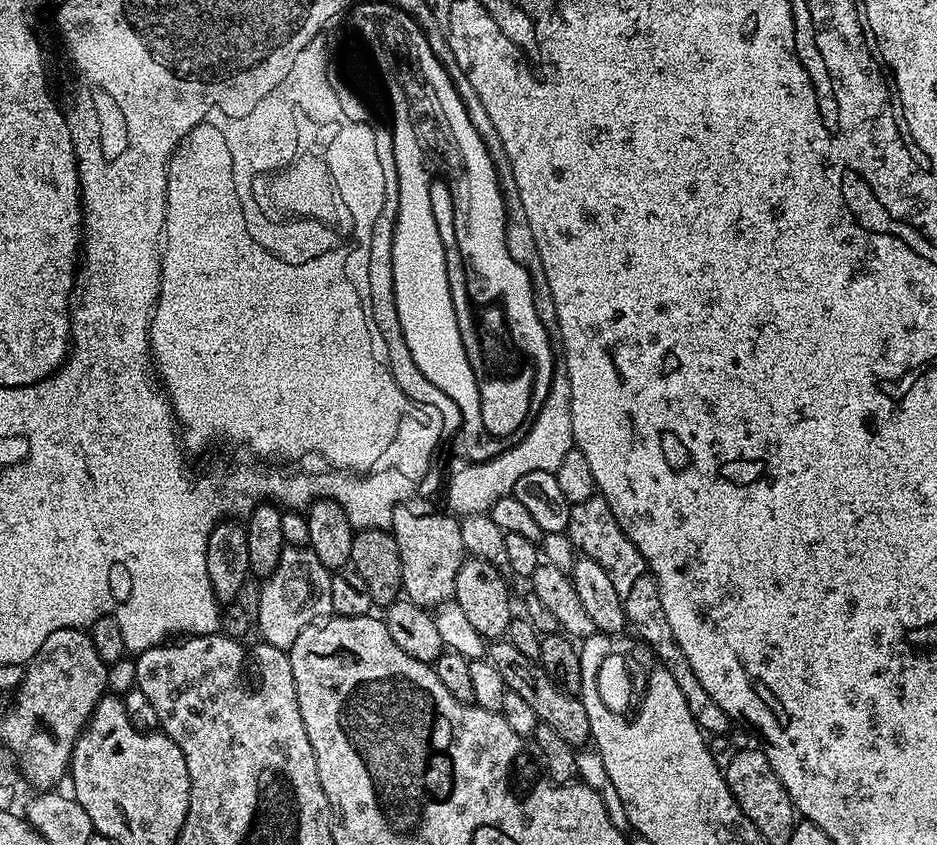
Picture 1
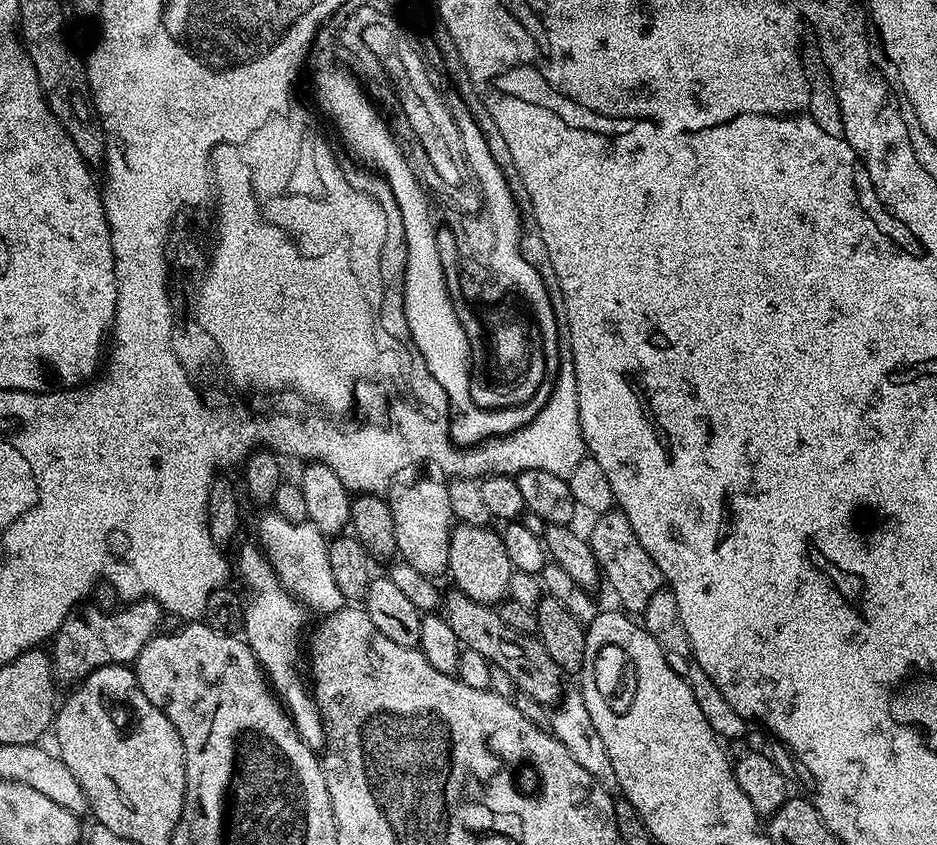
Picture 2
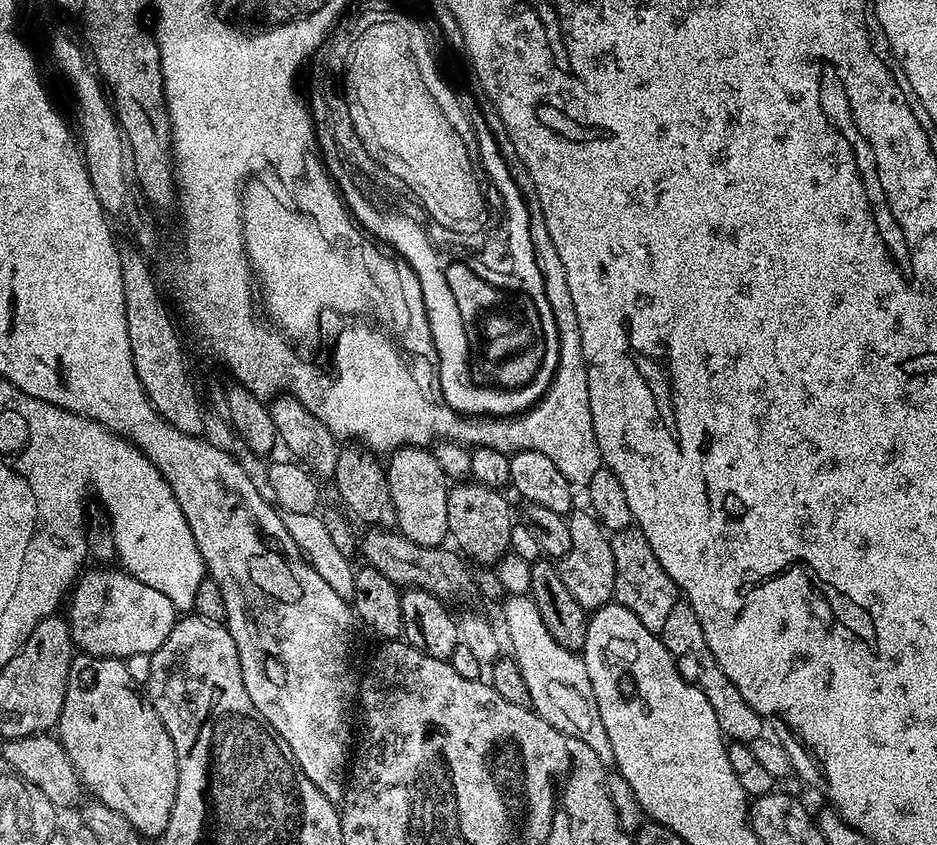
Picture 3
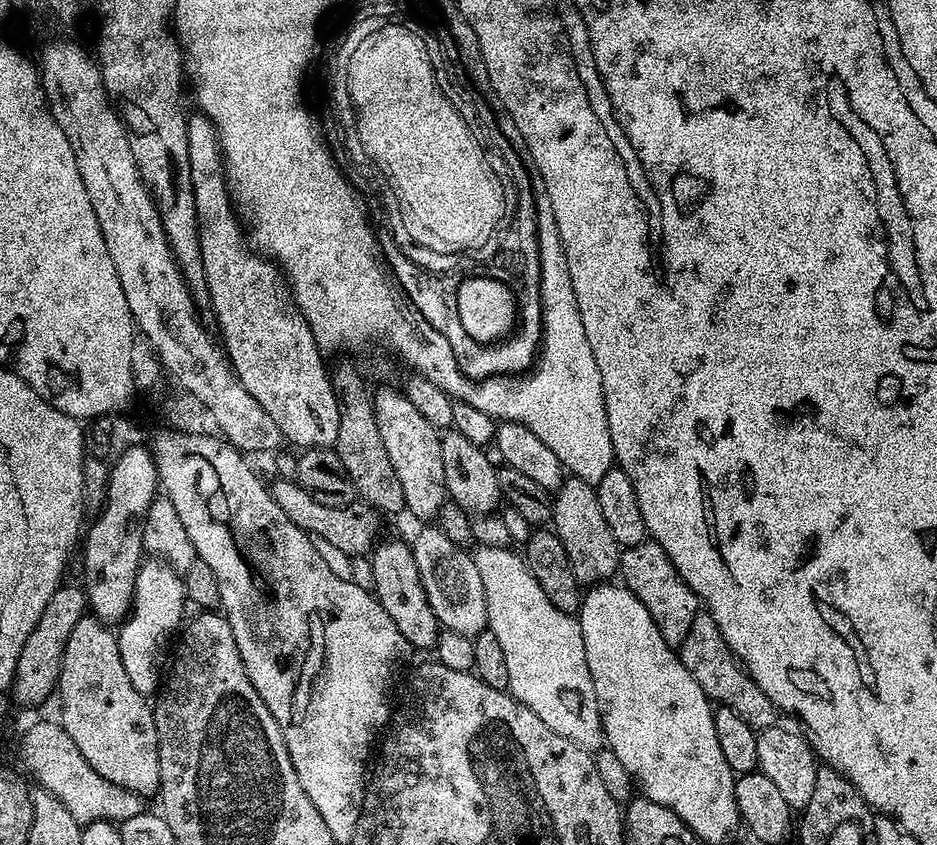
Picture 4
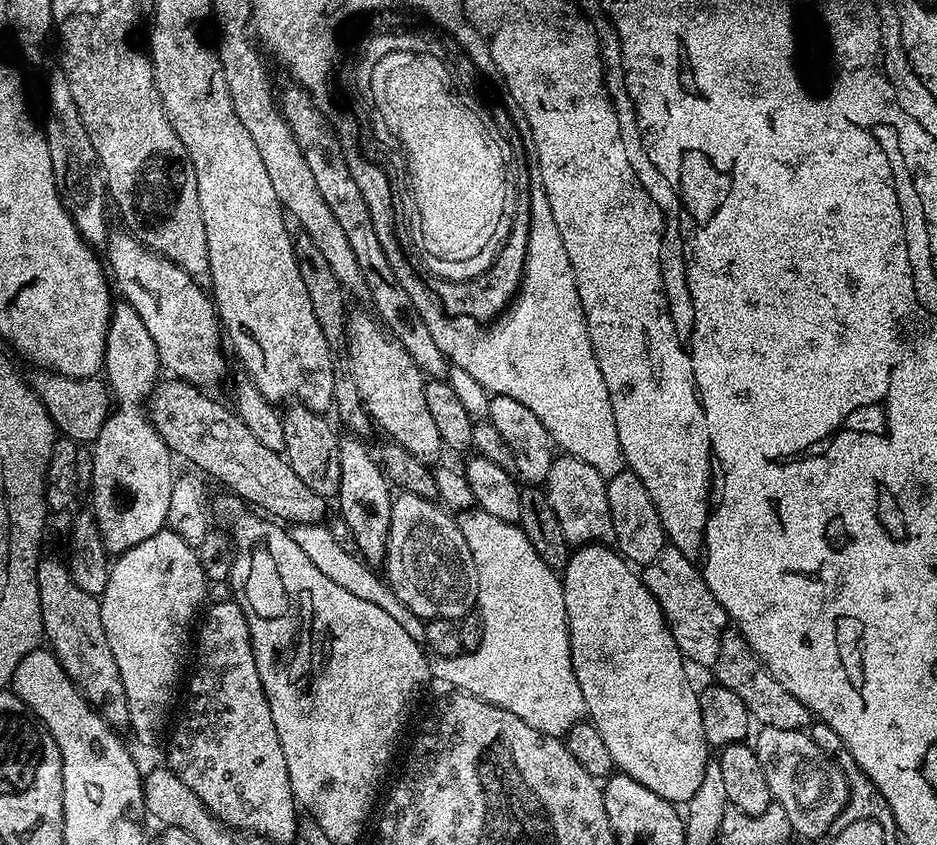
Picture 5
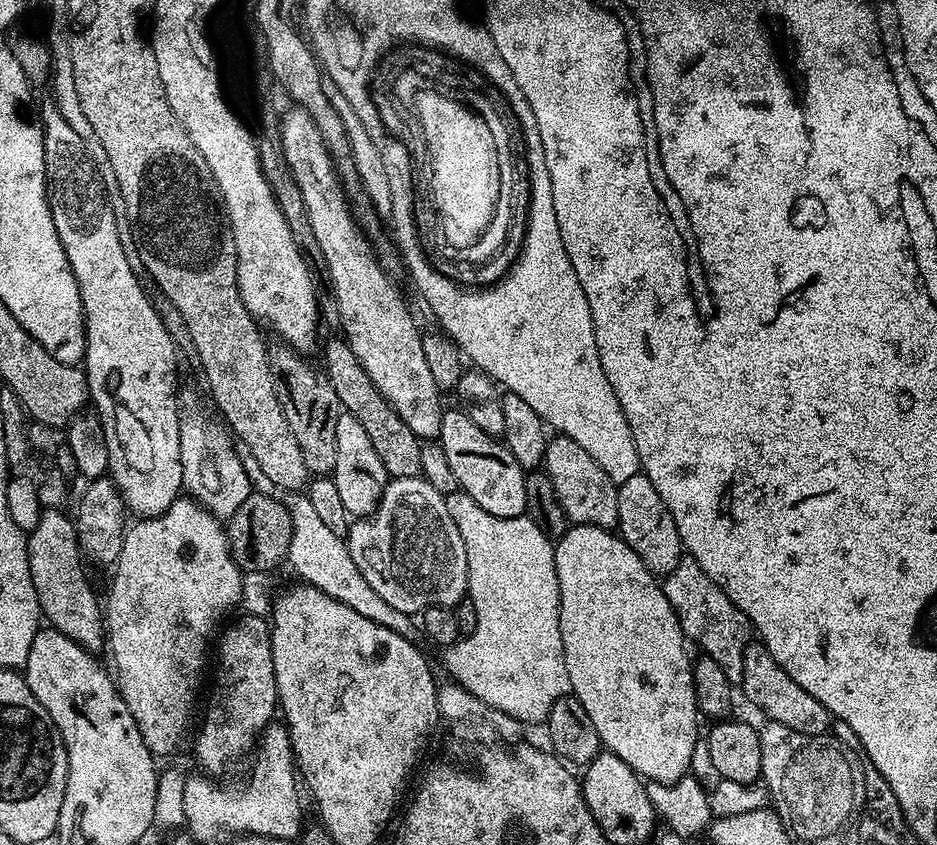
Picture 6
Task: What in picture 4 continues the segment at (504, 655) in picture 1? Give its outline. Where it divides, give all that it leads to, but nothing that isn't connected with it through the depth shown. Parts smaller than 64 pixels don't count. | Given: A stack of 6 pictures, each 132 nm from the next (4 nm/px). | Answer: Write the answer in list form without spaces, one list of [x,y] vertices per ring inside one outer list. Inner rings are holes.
[[[276,478],[276,481],[271,481],[270,491],[274,502],[282,506],[282,514],[286,514],[286,518],[290,518],[294,526],[311,534],[317,541],[325,540],[348,557],[368,556],[377,543],[376,531],[380,528],[379,522],[376,521],[378,513],[368,504],[353,502],[341,508],[322,506],[322,502],[314,502],[308,491],[292,478]]]

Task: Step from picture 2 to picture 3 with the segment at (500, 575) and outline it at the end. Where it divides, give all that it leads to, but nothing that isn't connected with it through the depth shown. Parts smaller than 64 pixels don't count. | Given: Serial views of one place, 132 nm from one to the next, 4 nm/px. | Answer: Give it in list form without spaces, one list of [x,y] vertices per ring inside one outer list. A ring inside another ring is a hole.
[[[456,482],[449,487],[446,502],[448,535],[454,540],[456,536],[455,547],[469,561],[477,565],[495,565],[496,561],[512,547],[510,534],[514,517],[512,517],[512,508],[508,505],[508,500],[504,495],[501,489],[491,488],[477,482]]]

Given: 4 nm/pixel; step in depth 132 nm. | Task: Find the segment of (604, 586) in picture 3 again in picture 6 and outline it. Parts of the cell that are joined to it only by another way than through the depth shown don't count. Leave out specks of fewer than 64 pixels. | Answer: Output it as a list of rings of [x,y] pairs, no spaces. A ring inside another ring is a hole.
[[[553,435],[544,451],[543,471],[548,473],[550,482],[554,482],[554,494],[558,498],[558,506],[566,514],[569,525],[589,524],[609,530],[616,528],[618,522],[618,485],[606,474],[578,442],[569,436]]]

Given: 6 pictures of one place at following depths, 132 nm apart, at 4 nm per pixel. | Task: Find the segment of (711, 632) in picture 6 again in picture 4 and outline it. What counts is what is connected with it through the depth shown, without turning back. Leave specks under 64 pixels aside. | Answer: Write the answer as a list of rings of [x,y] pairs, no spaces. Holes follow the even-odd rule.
[[[651,538],[644,539],[633,548],[623,549],[618,576],[623,587],[629,588],[634,598],[638,598],[638,602],[642,602],[646,610],[650,610],[650,618],[654,618],[658,634],[666,638],[671,648],[679,649],[686,634],[690,634],[694,618],[702,611],[702,601],[696,597],[694,590],[690,590],[690,586],[686,586],[678,570],[674,570],[674,562],[670,562],[666,550],[662,550],[662,546],[658,546]]]

